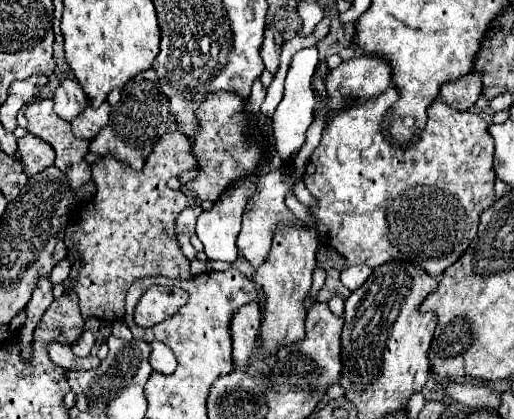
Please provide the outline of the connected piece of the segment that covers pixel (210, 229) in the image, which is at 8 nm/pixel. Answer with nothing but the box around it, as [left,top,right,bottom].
[197,176,257,262]

